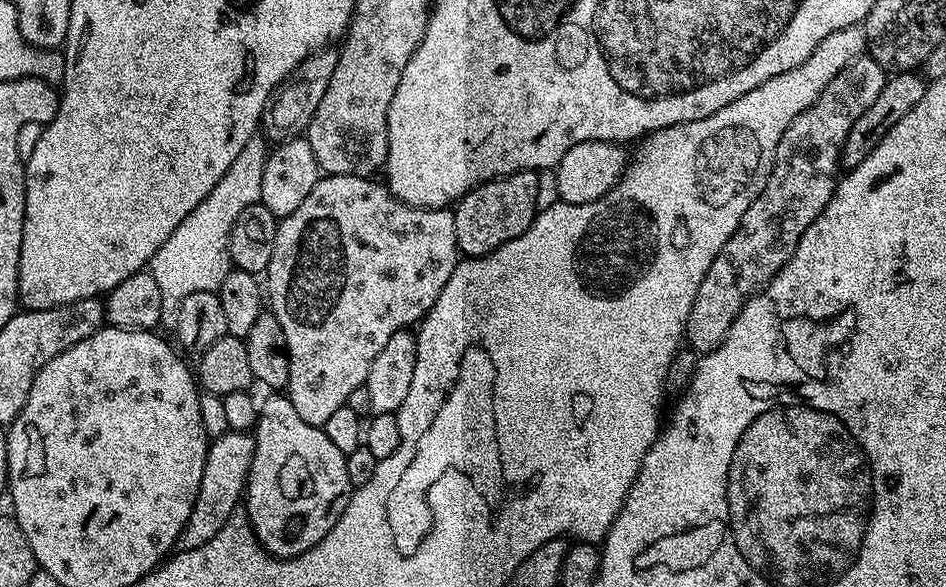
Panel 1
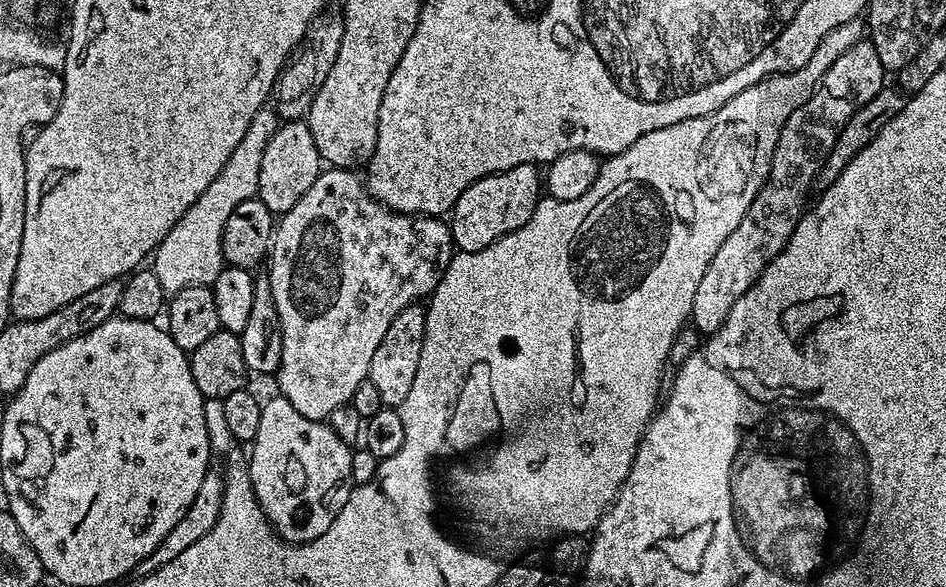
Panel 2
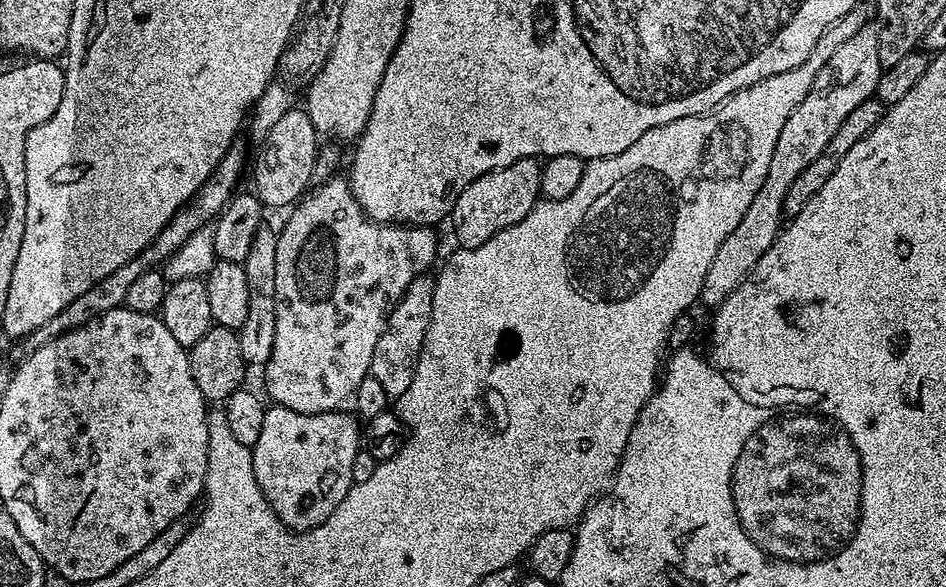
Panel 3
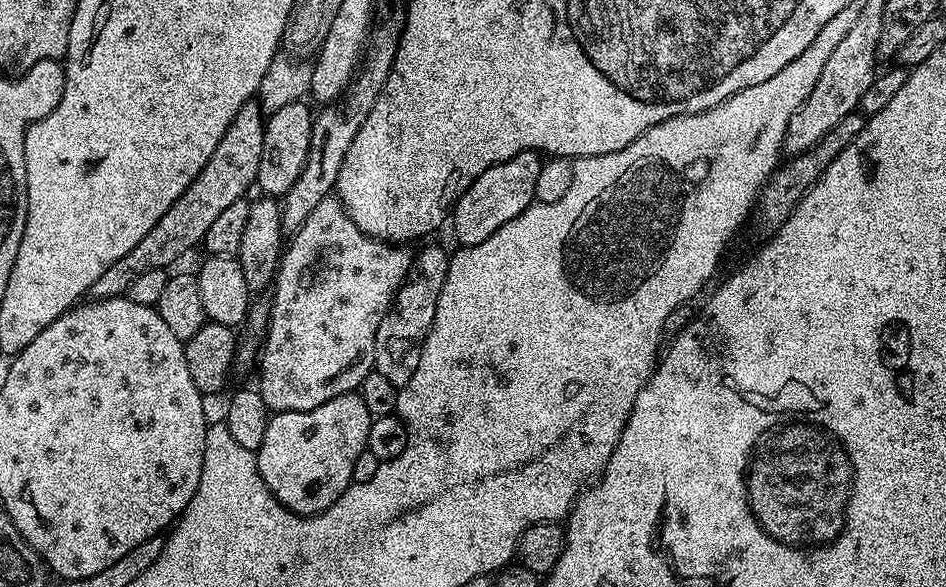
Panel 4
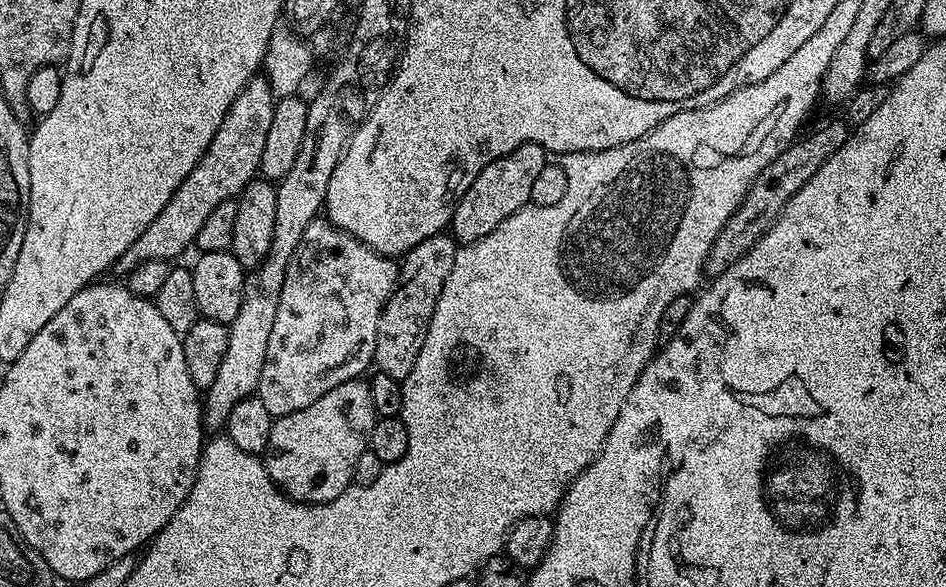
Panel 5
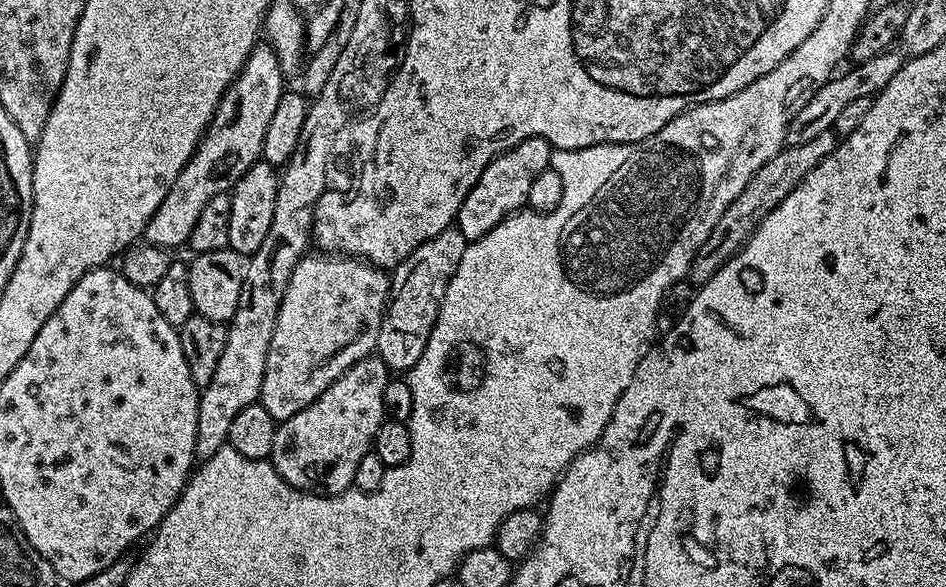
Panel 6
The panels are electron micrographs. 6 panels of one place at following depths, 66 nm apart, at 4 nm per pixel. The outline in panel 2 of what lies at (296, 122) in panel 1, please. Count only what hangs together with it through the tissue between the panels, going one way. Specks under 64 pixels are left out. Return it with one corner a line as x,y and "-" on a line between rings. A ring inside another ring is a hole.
325,10
308,26
308,32
300,42
294,55
284,65
276,86
272,90
274,111
281,121
304,120
310,106
314,102
314,94
326,82
326,74
334,67
334,58
338,58
338,46
342,46
342,30
344,29
343,11

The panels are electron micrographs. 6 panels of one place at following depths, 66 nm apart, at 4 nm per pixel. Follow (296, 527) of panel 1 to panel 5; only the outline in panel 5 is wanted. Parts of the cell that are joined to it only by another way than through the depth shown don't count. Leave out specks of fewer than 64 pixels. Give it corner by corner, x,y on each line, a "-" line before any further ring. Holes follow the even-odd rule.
357,378
350,382
342,382
342,386
334,386
334,390
322,394
318,402
306,406
306,410
298,410
294,414
273,419
270,442
262,454
264,468
268,471
270,479
276,483
276,487
292,500
298,500
302,504
330,502
353,483
354,466
359,456
368,451
370,434
377,419
368,380

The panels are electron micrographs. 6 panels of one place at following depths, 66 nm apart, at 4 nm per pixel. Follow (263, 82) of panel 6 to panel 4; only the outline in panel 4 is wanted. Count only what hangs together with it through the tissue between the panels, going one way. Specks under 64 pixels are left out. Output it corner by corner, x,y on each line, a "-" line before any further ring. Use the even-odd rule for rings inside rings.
249,102
242,106
242,110
238,110
234,122
230,122
230,130
222,134
222,142
218,142
214,154
210,154
210,162
202,166
198,178
190,182
182,198
178,198
178,202
174,202
174,206
170,206
170,210
166,210
166,214
158,218
158,226
153,226
150,234
146,234
146,238
142,238
142,242
138,242
138,246
134,246
130,254
118,258
118,262
114,262
114,266
108,267
106,274
102,274
98,282
94,282
91,295
95,299
123,296
127,293
130,282
134,282
134,278
139,278
141,274
146,274
146,270
171,269
171,264
178,263
191,248
199,249
203,245
206,230
210,230
210,225
218,219
218,214
222,214
226,206
245,199
244,191
255,185
258,162
262,162
265,119
266,113
259,103

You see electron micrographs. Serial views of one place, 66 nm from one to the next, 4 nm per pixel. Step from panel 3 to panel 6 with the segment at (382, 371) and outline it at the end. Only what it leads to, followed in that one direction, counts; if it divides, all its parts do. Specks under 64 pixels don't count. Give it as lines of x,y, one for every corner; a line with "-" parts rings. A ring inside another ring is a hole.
447,228
442,230
442,234
434,234
434,238
422,242
422,246
415,248
391,273
375,355
393,373
408,373
414,362
422,358
430,330
434,330
434,322
438,322
446,286
454,270
458,270
458,262
462,262
468,243
459,228

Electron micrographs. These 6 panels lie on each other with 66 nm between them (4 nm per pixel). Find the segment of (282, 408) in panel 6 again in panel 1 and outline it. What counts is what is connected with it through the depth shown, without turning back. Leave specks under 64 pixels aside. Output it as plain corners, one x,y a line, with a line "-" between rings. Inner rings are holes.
325,175
314,186
314,190
306,194
302,206
298,206
294,214
283,217
277,223
274,254
270,258
270,266
266,273
266,279
268,279
268,284
266,280
266,300
270,305
270,311
278,318
278,322
282,322
282,334
286,334
286,350
290,362
286,395
294,406
298,418
302,418
302,422
310,422
317,426
329,423
340,409
347,405
350,393
367,385
370,366
374,358
378,358
378,350
382,350
382,346
390,342
390,334
411,329
413,325
423,320
430,306
438,302
438,294
442,294
442,286
450,282
450,274
454,274
458,263
458,249
454,234
455,217
455,211
448,208
410,206
399,200
393,192
388,191
387,187
376,178

